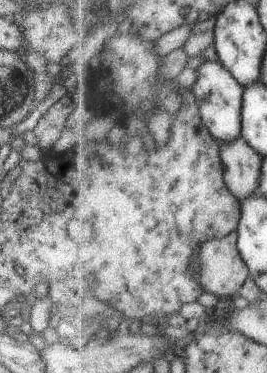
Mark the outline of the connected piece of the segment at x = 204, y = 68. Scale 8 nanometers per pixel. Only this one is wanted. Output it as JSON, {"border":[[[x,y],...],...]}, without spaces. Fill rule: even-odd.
{"border":[[[220,60],[217,62],[204,61],[198,67],[198,76],[192,86],[192,92],[199,104],[204,125],[222,146],[228,145],[243,135],[241,114],[245,88],[239,84],[235,76],[223,66]]]}

